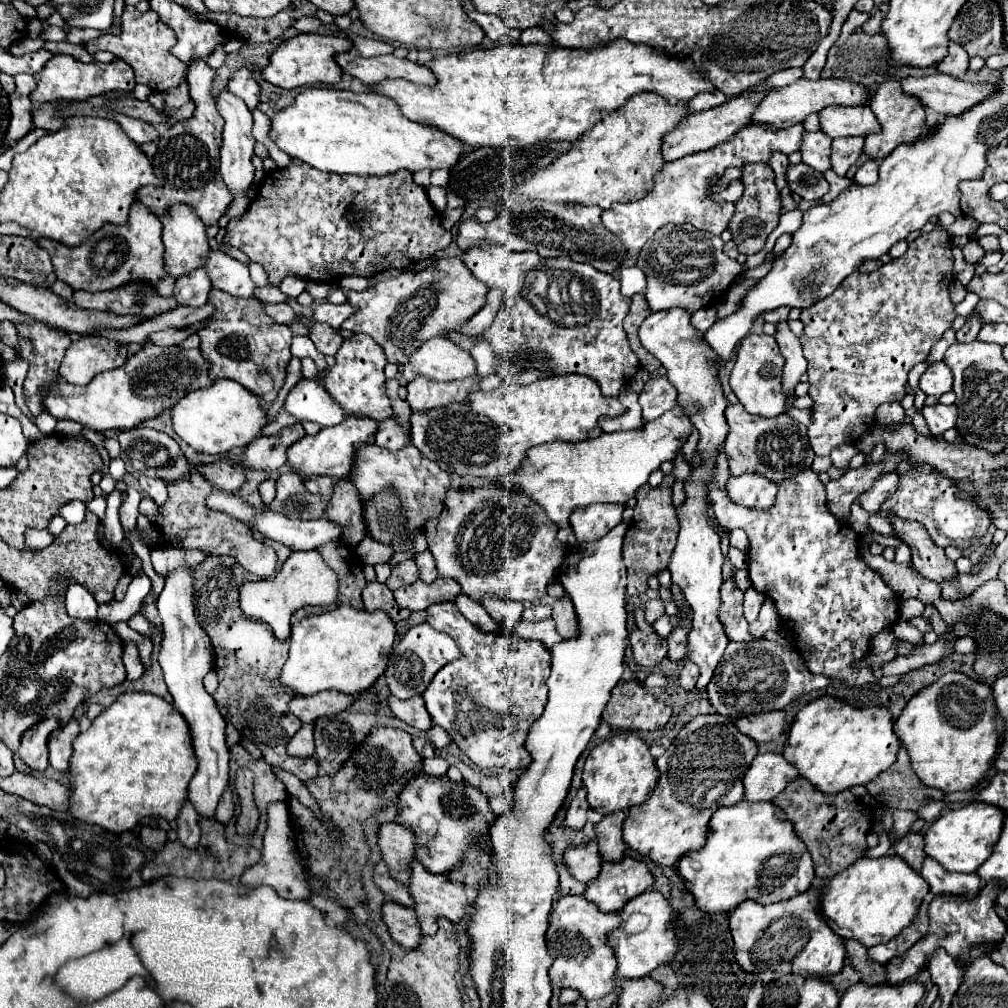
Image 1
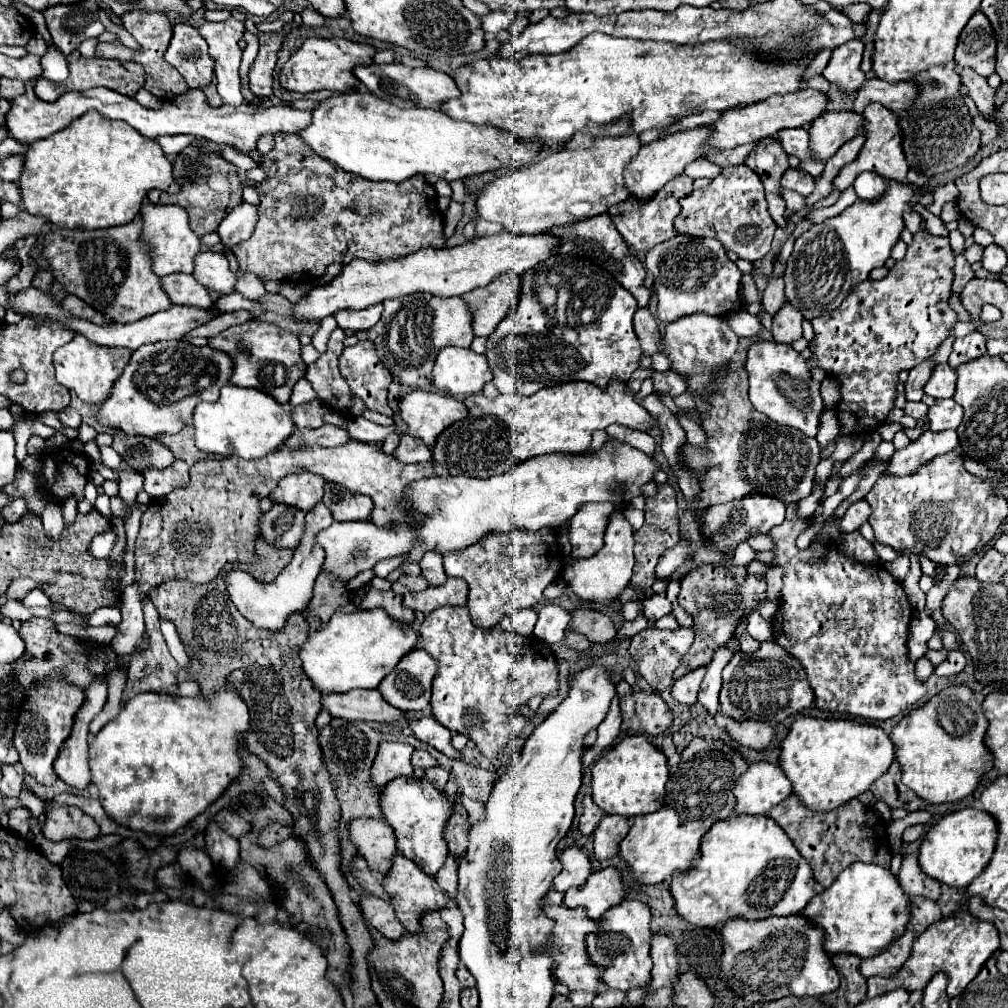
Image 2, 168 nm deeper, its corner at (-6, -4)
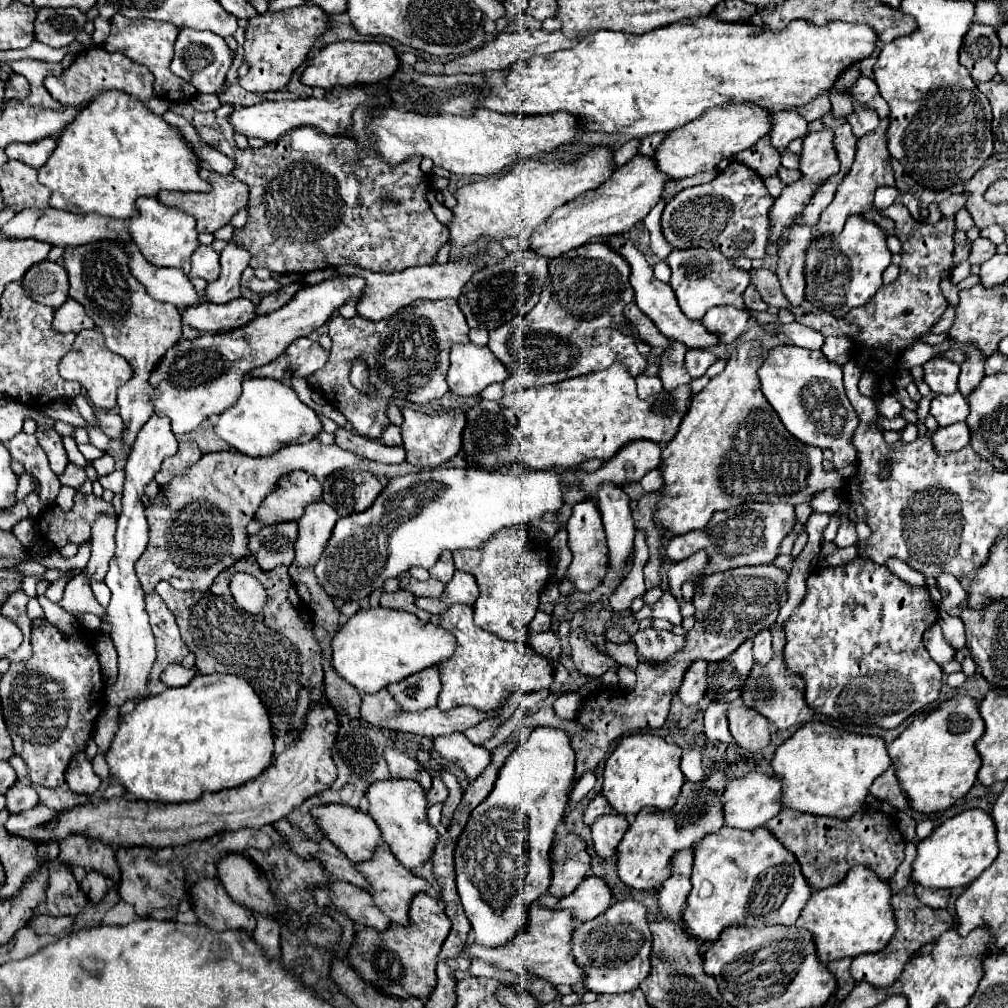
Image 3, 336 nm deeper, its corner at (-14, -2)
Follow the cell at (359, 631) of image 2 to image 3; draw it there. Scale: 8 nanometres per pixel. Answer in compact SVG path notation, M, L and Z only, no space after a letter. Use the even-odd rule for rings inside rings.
M362 607L350 617L332 639L332 665L338 675L362 693L376 693L390 683L398 683L440 661L450 659L456 643L454 635L434 623L422 623L416 615L384 609Z

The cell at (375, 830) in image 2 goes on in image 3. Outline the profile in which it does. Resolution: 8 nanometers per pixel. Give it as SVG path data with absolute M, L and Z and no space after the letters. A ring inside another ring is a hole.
M322 805L312 807L310 815L322 833L352 863L362 863L372 857L380 839L380 829L368 813L346 805Z

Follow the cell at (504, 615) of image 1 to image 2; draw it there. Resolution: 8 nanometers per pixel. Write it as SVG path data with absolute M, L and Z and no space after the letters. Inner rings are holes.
M520 609L518 613L514 615L506 615L502 617L500 621L500 627L504 631L512 631L512 633L518 633L518 635L532 635L532 629L534 629L534 623L536 623L536 613L534 609Z

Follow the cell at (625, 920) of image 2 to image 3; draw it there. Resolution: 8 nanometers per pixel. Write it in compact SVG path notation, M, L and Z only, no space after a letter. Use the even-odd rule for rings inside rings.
M638 901L612 903L600 917L578 923L570 955L584 971L584 989L592 993L626 993L636 989L650 973L650 929L646 909Z

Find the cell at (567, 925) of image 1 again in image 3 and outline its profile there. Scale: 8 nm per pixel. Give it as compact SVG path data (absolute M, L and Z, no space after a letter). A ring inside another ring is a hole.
M532 903L526 927L520 929L520 935L516 935L502 947L490 947L490 949L478 943L470 943L464 945L462 953L470 959L476 957L498 969L514 971L518 975L536 975L538 979L546 979L552 985L576 985L582 981L582 969L568 955L572 931L574 931L574 917L570 915L570 911L550 911Z

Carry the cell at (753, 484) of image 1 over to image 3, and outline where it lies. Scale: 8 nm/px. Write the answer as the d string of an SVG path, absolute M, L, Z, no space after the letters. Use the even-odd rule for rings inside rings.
M744 503L738 507L732 507L730 511L718 511L708 521L706 529L692 531L680 537L672 537L666 543L664 559L670 563L680 563L688 557L692 557L696 551L704 549L708 553L708 567L702 573L696 573L692 577L694 589L700 587L702 579L714 573L722 573L728 569L744 567L744 565L766 565L772 563L778 555L780 543L790 531L794 529L794 507L790 503Z

